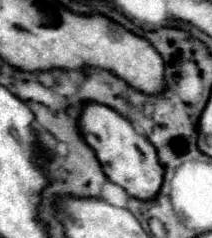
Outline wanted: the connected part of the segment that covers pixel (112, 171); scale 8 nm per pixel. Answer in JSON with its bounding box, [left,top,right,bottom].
[79,103,165,201]

